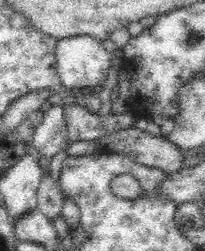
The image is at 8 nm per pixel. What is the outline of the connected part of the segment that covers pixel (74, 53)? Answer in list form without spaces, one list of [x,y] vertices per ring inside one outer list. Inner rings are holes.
[[[90,35],[60,39],[55,48],[55,60],[62,88],[96,88],[108,78],[113,62],[112,52]]]

